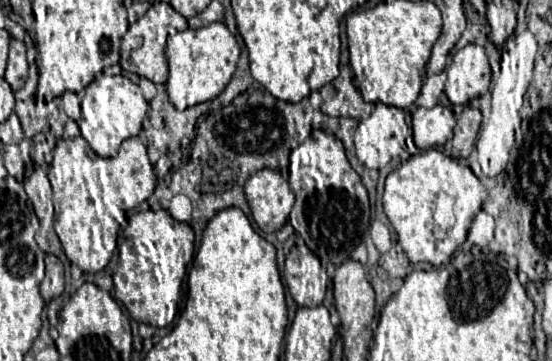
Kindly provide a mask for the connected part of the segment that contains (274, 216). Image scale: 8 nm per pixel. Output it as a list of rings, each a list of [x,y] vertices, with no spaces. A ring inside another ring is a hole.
[[[259,170],[245,182],[243,190],[253,218],[265,234],[277,232],[287,222],[295,196],[277,170]]]

